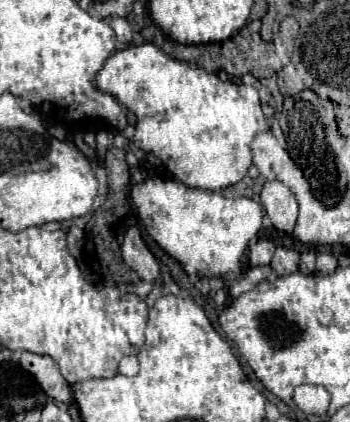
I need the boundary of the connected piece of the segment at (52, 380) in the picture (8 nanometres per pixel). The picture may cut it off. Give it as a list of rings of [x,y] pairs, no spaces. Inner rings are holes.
[[[23,352],[19,362],[27,372],[31,372],[37,378],[37,382],[41,384],[41,388],[45,390],[47,396],[51,396],[59,402],[65,402],[65,404],[69,404],[73,400],[71,386],[61,376],[61,372],[59,372],[59,368],[57,368],[57,364],[53,362],[51,356]]]

